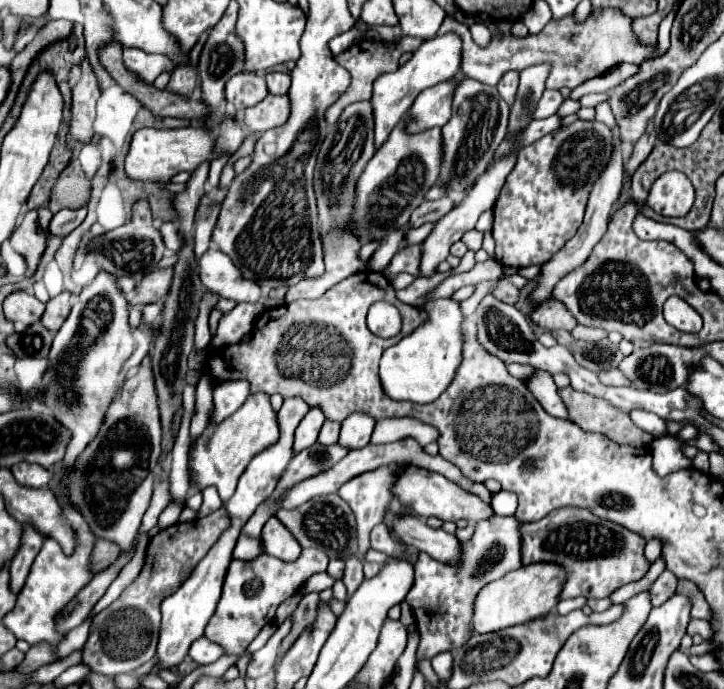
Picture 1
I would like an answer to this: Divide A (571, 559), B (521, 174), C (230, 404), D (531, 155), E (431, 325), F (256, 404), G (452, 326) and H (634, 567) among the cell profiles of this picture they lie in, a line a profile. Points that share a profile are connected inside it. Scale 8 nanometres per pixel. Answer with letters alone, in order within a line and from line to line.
A H
B D
C
E G
F

